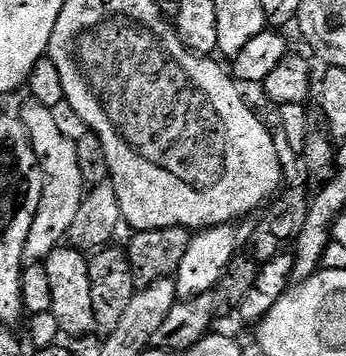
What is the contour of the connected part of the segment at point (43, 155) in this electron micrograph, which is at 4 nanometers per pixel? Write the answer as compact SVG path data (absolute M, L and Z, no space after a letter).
M28 101L28 106L21 111L23 127L27 130L29 140L39 157L43 168L43 191L37 216L33 216L33 228L29 228L29 240L25 240L24 259L31 264L39 264L48 258L66 239L73 219L77 217L77 208L81 208L85 187L81 176L81 167L77 165L77 148L75 142L66 138L57 129L53 121L53 109L40 102Z

